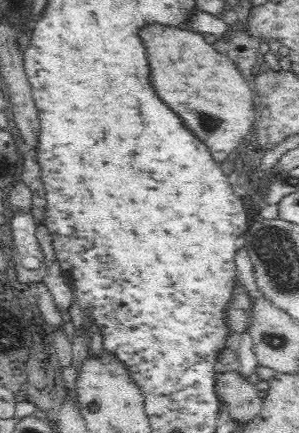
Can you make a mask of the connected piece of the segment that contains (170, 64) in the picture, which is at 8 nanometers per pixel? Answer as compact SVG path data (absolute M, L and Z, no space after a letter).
M147 25L139 31L147 47L151 85L157 97L179 115L183 125L211 151L213 160L225 161L250 133L256 119L254 91L235 62L213 49L202 34L174 25Z

